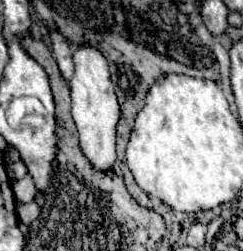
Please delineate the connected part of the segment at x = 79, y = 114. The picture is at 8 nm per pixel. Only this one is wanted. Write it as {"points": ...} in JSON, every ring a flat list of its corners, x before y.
{"points":[[80,46,74,52,76,74,70,82,72,90,72,118,78,128,78,140,84,156,98,172,110,172,116,168,116,124,120,118,120,106,116,100,114,84,110,82,108,62,98,50]]}

